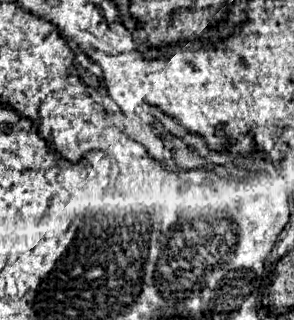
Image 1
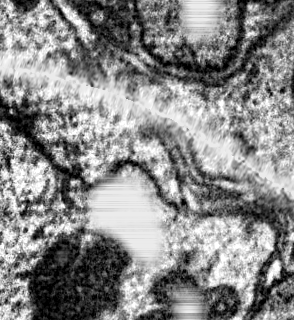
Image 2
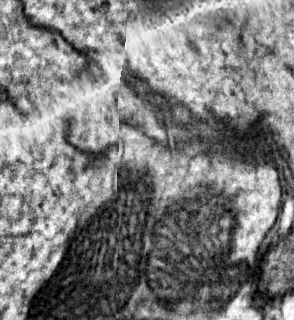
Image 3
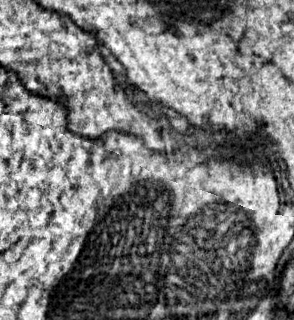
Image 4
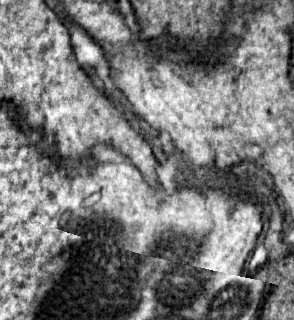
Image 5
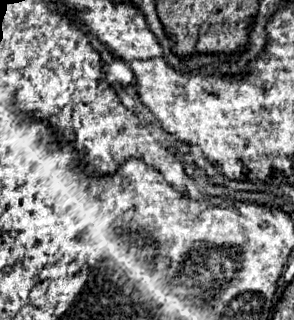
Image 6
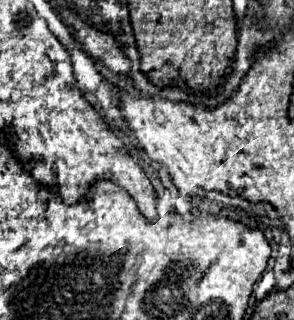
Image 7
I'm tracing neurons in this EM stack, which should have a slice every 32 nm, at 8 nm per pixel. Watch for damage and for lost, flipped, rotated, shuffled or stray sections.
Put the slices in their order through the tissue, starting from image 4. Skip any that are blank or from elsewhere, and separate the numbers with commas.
4, 3, 1, 6, 5, 7, 2

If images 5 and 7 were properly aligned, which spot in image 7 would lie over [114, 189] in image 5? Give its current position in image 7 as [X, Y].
[110, 218]

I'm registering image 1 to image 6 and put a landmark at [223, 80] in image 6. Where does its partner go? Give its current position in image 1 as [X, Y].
[206, 57]

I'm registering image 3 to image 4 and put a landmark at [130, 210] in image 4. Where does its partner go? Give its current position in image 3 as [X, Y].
[112, 218]

